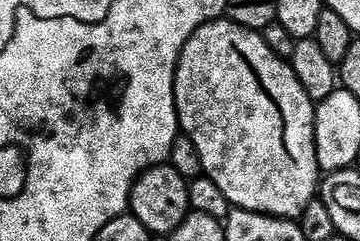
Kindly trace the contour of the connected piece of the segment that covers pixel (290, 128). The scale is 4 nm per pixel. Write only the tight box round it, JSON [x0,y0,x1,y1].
[175,16,321,220]

